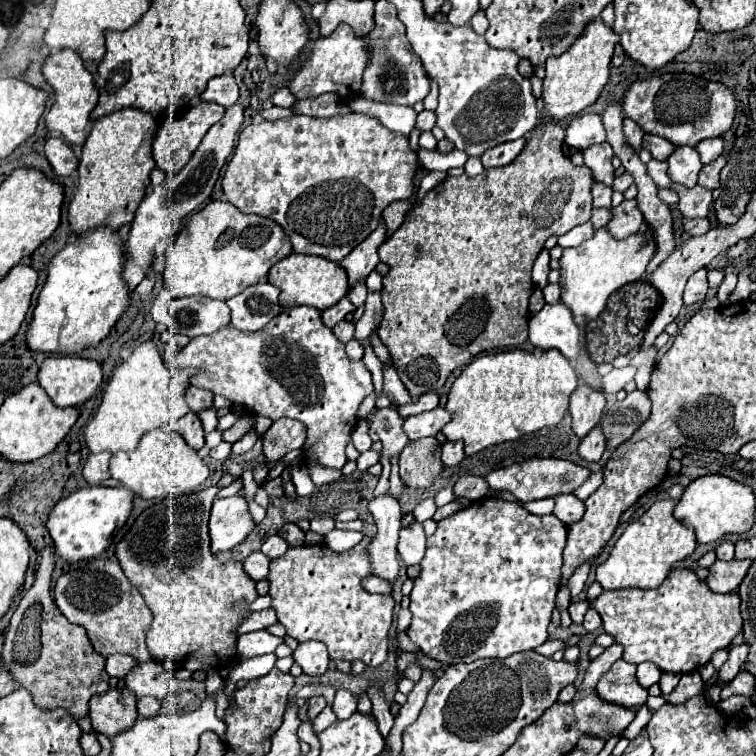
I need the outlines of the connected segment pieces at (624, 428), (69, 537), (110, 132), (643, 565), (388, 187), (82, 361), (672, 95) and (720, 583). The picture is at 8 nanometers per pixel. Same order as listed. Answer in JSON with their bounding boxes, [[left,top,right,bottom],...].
[[598,390,650,448],[46,486,132,562],[68,108,156,236],[596,500,696,590],[222,112,418,262],[38,356,100,408],[624,74,736,146],[708,560,752,594]]

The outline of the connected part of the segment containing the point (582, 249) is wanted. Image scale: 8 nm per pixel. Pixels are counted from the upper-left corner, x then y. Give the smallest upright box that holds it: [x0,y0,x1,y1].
[560,228,656,318]

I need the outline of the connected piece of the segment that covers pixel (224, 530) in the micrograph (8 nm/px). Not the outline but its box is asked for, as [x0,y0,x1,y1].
[210,496,254,554]

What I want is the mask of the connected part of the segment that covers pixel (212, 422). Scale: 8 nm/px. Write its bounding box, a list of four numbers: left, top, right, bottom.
[200,408,218,432]

